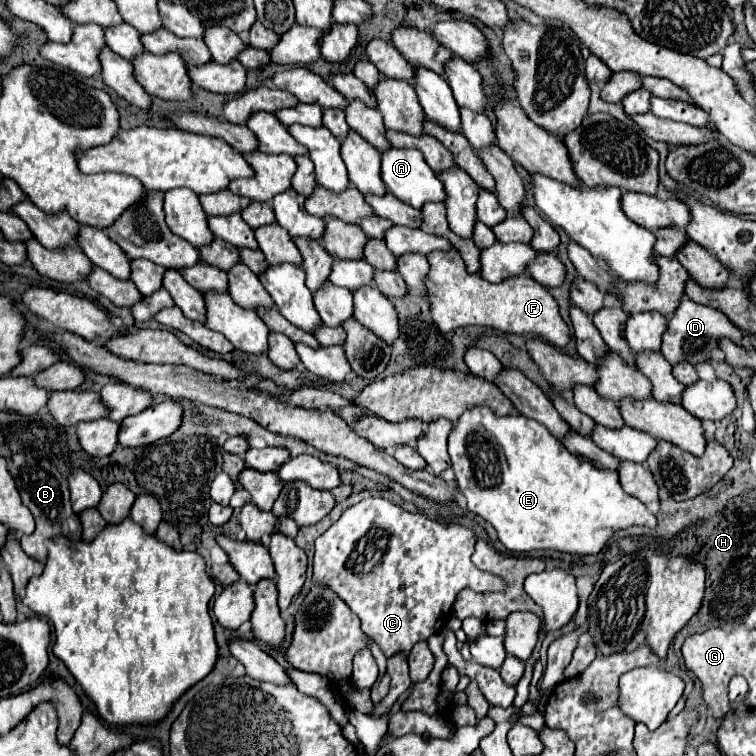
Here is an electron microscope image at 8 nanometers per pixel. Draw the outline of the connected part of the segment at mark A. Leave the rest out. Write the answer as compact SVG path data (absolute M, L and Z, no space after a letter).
M389 148L381 154L381 180L385 182L387 190L397 196L401 202L421 208L425 202L443 202L445 190L437 174L427 166L423 154L417 148Z

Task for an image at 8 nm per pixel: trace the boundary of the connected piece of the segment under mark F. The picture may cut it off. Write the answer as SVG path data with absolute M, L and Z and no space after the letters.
M455 248L447 252L429 252L429 274L425 276L429 310L433 322L441 332L449 332L461 326L491 326L501 332L513 334L535 334L551 344L565 348L569 342L569 328L559 314L555 298L547 292L545 286L537 284L531 276L519 274L509 276L497 284L491 284L481 278L481 274L469 274L465 264Z

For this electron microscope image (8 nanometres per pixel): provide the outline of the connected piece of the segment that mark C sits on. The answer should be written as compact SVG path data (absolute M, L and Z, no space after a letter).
M369 498L369 500L361 500L359 504L347 508L343 512L343 516L323 536L317 538L317 542L315 542L315 562L313 562L313 582L321 582L321 584L333 588L333 592L337 592L347 602L347 606L361 618L361 630L381 646L381 650L383 650L383 654L387 658L391 658L395 654L405 654L407 656L411 652L411 648L419 640L427 640L429 636L433 636L433 634L443 630L447 616L451 616L453 602L455 602L457 594L463 588L473 588L475 592L491 592L491 590L499 590L501 592L501 588L505 588L505 584L501 584L501 580L497 580L497 576L489 576L487 572L481 572L479 568L473 566L471 554L473 554L475 542L477 542L477 536L475 536L475 532L471 528L465 528L461 524L445 524L441 520L429 520L421 512L411 514L411 512L403 510L401 506L393 504L387 498Z

